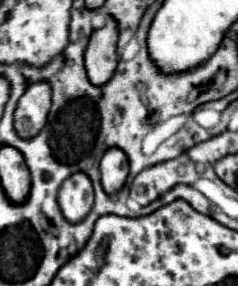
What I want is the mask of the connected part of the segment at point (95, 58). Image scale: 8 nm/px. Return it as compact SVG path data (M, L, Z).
M107 16L103 28L91 34L85 50L85 66L87 76L95 86L105 84L117 68L117 34L117 22L111 16Z

